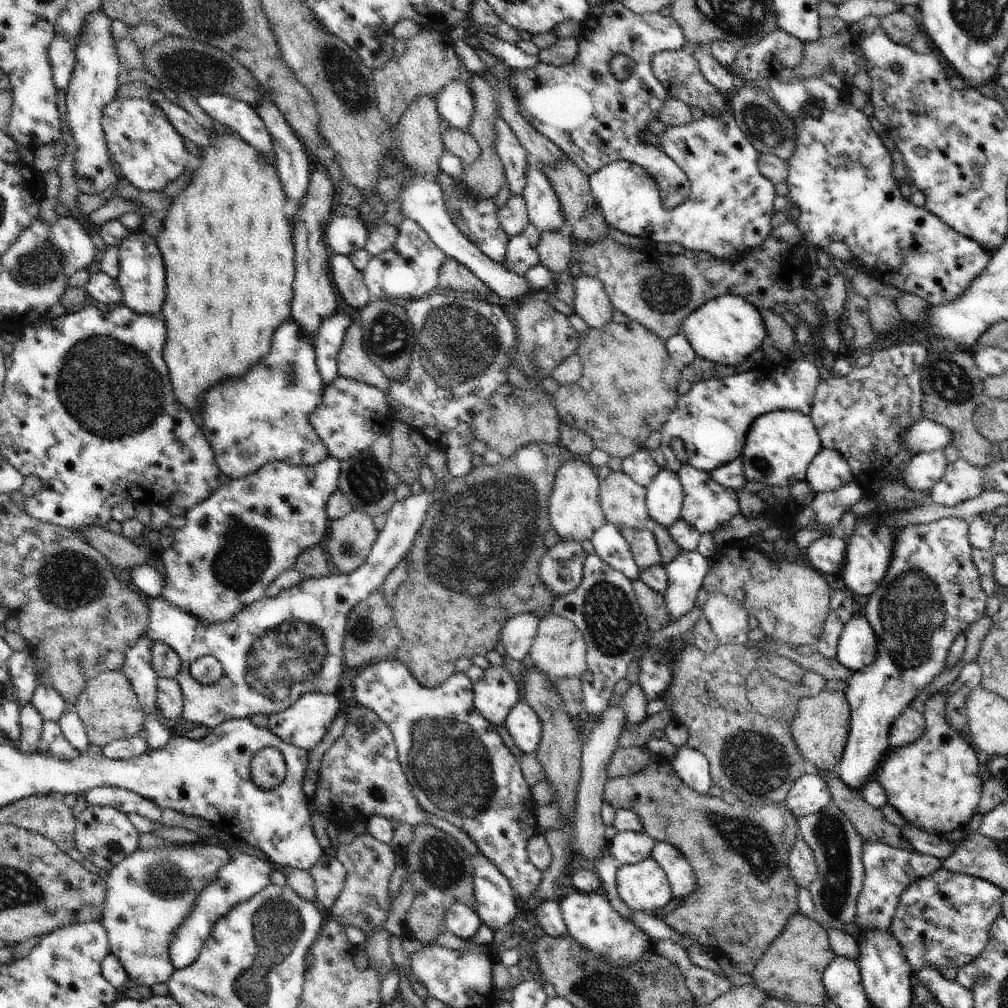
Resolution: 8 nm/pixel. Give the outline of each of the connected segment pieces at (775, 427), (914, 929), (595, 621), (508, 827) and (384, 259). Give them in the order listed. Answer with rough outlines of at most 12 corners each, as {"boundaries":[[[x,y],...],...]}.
{"boundaries":[[[789,409],[750,426],[745,480],[791,488],[822,448],[809,415]],[[947,872],[916,880],[891,933],[915,974],[982,953],[1004,891]],[[596,554],[553,602],[584,638],[598,717],[648,643],[633,582]],[[396,658],[354,696],[392,732],[418,805],[461,830],[526,902],[537,806],[455,673]],[[412,220],[362,273],[372,297],[439,290],[447,255]]]}

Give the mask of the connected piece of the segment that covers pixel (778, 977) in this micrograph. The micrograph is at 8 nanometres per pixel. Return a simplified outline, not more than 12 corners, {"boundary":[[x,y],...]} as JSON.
{"boundary":[[799,912],[751,973],[771,998],[824,1007],[835,958]]}

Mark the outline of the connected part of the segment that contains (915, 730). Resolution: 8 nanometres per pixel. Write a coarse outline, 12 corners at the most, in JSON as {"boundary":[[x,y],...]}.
{"boundary":[[909,705],[890,726],[890,750],[922,737],[925,717]]}

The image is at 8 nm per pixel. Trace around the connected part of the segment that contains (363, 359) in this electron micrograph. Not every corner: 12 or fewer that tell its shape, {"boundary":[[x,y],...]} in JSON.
{"boundary":[[352,321],[337,355],[339,376],[378,388],[391,381],[363,348],[361,324]]}

